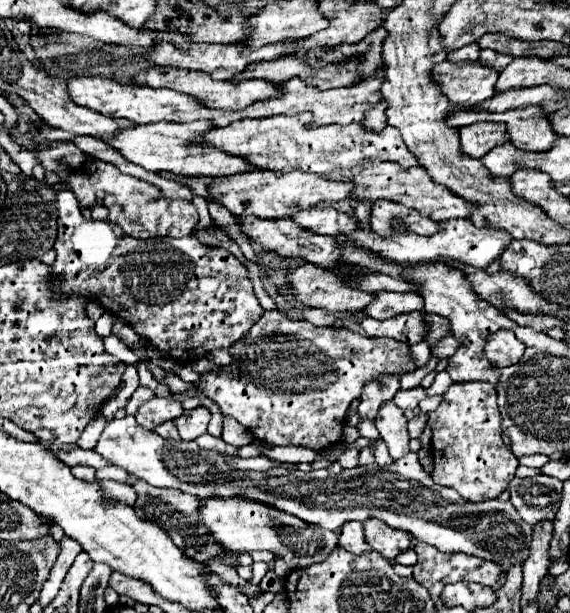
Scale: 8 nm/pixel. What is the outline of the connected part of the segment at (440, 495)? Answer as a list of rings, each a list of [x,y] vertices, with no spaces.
[[[126,415],[124,419],[110,421],[106,425],[106,429],[102,431],[94,451],[100,453],[104,459],[108,459],[112,465],[126,469],[132,477],[144,479],[146,483],[150,483],[154,487],[174,487],[184,493],[196,495],[200,499],[202,497],[230,497],[230,493],[234,493],[240,497],[250,497],[252,501],[262,501],[266,505],[274,505],[276,509],[282,509],[294,517],[300,517],[306,523],[314,523],[314,525],[320,525],[322,529],[330,529],[330,531],[338,529],[346,521],[354,521],[354,519],[364,521],[368,517],[376,517],[394,529],[410,531],[416,539],[420,539],[428,545],[434,545],[436,549],[440,549],[444,553],[468,553],[468,555],[496,561],[500,565],[522,563],[526,559],[526,549],[530,549],[532,527],[520,519],[518,511],[514,509],[514,505],[510,505],[510,501],[506,501],[506,503],[498,501],[498,499],[484,501],[484,503],[464,501],[458,493],[454,493],[454,489],[440,487],[430,479],[430,475],[422,469],[416,451],[410,451],[406,457],[402,457],[396,463],[386,465],[386,467],[378,467],[376,463],[370,463],[370,465],[344,469],[342,475],[334,475],[330,469],[314,469],[310,473],[302,473],[302,471],[288,471],[284,467],[270,469],[264,473],[256,473],[256,471],[242,473],[242,471],[230,469],[218,451],[200,449],[194,441],[162,439],[154,431],[148,431],[142,425],[138,425],[134,415]]]

